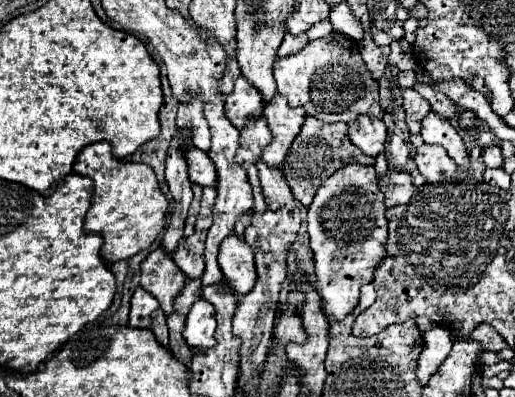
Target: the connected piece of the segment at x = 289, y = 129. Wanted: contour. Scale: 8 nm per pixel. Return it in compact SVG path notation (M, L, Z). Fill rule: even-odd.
M276 94L272 98L262 114L268 122L268 128L272 130L272 142L262 152L262 160L270 168L280 168L286 160L286 154L294 142L294 138L300 134L300 128L306 120L306 112L302 108L288 106L286 98Z

